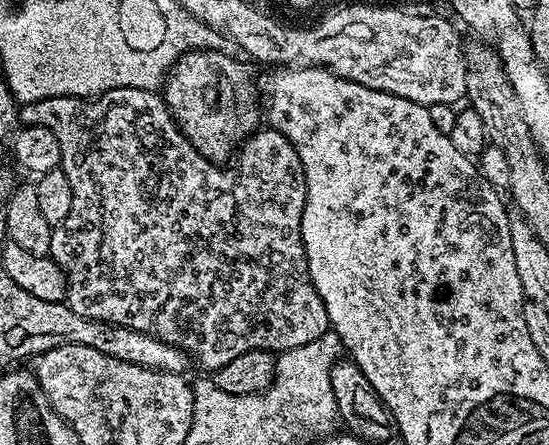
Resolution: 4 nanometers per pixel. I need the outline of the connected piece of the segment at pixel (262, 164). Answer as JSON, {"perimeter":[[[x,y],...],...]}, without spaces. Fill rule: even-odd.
{"perimeter":[[[120,87],[104,91],[101,95],[94,95],[92,99],[47,97],[43,103],[45,107],[62,107],[65,110],[61,119],[44,120],[43,123],[48,131],[55,133],[55,141],[59,141],[60,170],[64,171],[65,176],[71,181],[73,194],[71,213],[67,213],[60,225],[53,227],[48,256],[65,270],[65,280],[69,286],[67,302],[72,311],[79,313],[79,317],[114,323],[116,327],[135,329],[159,341],[167,341],[167,345],[175,345],[186,351],[190,360],[195,361],[196,366],[198,363],[205,373],[223,369],[227,361],[235,361],[235,357],[240,357],[248,351],[284,353],[302,347],[330,330],[327,309],[319,293],[313,288],[312,281],[309,280],[305,266],[305,250],[301,244],[301,222],[307,201],[303,161],[299,161],[295,145],[291,145],[291,141],[287,141],[283,133],[275,129],[258,130],[241,144],[232,165],[218,165],[200,155],[195,145],[191,145],[191,141],[183,137],[183,133],[177,128],[177,122],[172,117],[167,117],[162,96],[157,91]],[[72,107],[77,110],[74,115],[69,112]]]}

